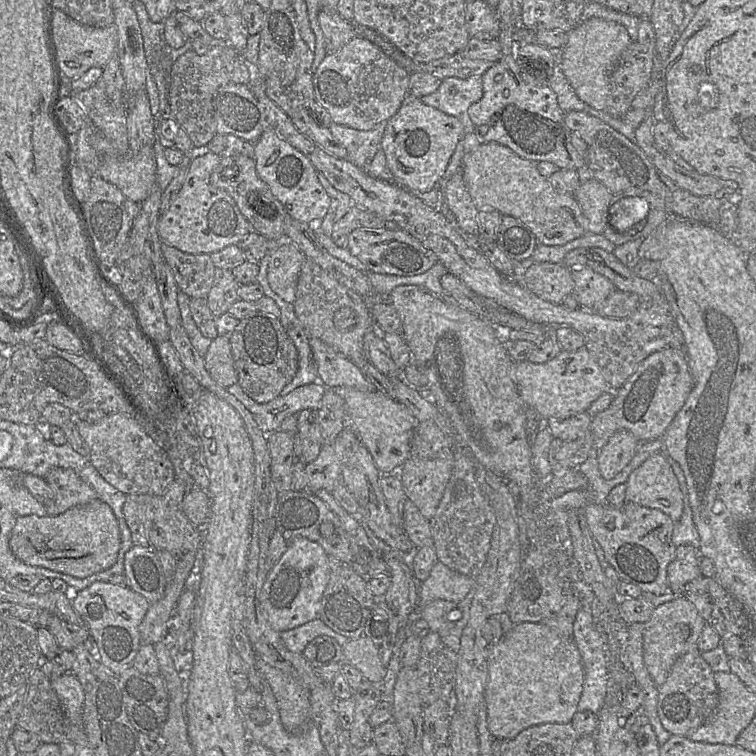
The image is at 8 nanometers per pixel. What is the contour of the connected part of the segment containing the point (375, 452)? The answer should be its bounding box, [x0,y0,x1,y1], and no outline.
[331,387,418,474]

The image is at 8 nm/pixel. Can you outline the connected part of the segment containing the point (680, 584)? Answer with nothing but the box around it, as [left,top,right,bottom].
[667,544,702,595]

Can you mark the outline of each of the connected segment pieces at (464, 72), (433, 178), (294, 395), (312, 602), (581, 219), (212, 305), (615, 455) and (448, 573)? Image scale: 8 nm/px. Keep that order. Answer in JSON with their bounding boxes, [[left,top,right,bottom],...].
[[354,25,494,79],[382,93,464,193],[226,381,326,434],[260,536,330,632],[462,142,590,245],[206,268,239,318],[598,429,639,479],[418,561,475,610]]

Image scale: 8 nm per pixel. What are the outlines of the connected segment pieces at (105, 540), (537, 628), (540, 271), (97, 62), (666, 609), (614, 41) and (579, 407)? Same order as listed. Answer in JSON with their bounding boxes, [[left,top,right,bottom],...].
[[9,499,121,578],[485,622,585,740],[522,263,574,304],[53,10,118,79],[643,596,705,687],[562,18,632,110],[513,346,610,420]]

